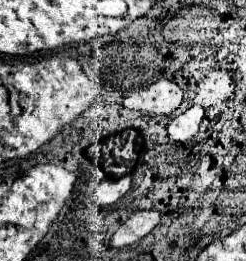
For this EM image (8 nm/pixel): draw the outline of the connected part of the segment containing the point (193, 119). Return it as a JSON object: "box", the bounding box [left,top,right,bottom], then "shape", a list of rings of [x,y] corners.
{"box":[166,105,204,143],"shape":[[[194,105],[190,109],[186,109],[184,113],[180,113],[178,117],[174,117],[168,125],[166,125],[166,131],[168,131],[168,137],[172,141],[178,141],[178,143],[184,143],[188,139],[192,139],[196,133],[198,133],[198,127],[204,119],[204,109]]]}

